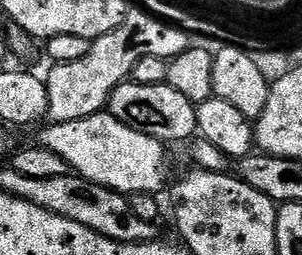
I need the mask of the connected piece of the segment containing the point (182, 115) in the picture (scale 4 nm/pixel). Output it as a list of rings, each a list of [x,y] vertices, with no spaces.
[[[132,80],[118,85],[108,107],[108,113],[116,116],[120,124],[128,124],[128,128],[136,128],[136,132],[144,132],[144,136],[152,136],[163,144],[189,143],[198,134],[197,111],[195,102],[176,92],[176,88],[165,84],[136,84]]]

